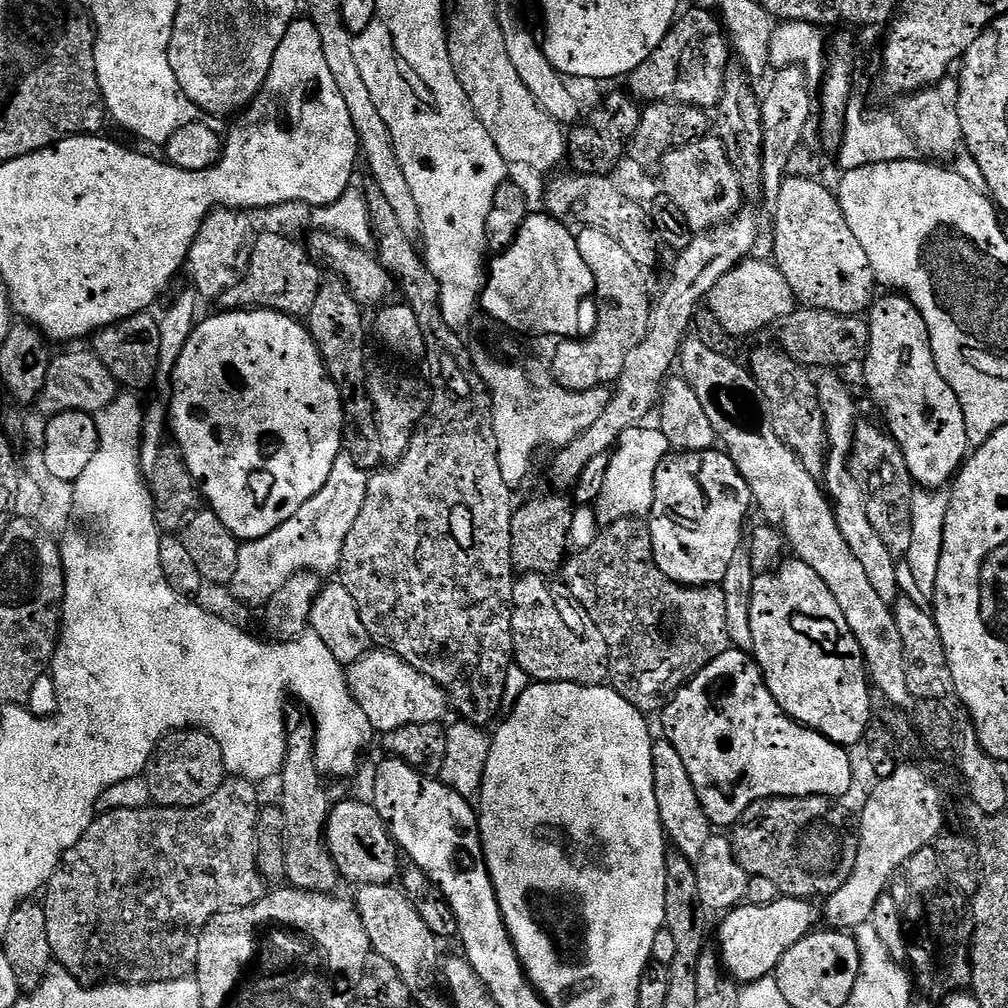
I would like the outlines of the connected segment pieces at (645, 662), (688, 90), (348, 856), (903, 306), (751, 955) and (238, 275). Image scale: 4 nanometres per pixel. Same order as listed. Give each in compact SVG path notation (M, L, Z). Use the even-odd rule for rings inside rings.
M643 519L619 520L607 525L607 527L598 532L596 540L591 542L590 546L579 549L574 555L577 556L569 555L563 565L563 583L567 584L573 598L586 609L590 614L590 618L594 618L598 630L602 630L602 638L606 638L606 646L608 647L608 680L611 687L615 688L618 694L622 694L622 698L626 698L626 702L630 702L639 712L645 714L651 714L651 712L659 713L665 703L675 696L679 688L683 688L685 684L690 683L705 666L710 662L714 662L714 658L721 656L729 647L730 641L725 633L725 624L727 622L726 601L722 588L720 586L685 586L676 583L666 574L662 574L662 570L656 565L656 559L654 558L652 535Z
M692 8L686 12L673 24L672 31L666 34L658 50L654 50L654 54L650 54L650 58L646 58L646 62L632 72L630 92L637 101L677 100L679 104L692 104L705 110L715 109L719 105L720 95L724 93L724 81L730 75L729 37L715 11Z
M340 800L328 813L326 843L341 877L353 880L356 886L366 884L391 885L401 875L402 853L388 831L388 823L380 817L375 804L364 800Z
M903 294L884 295L888 296L881 295L870 308L873 316L867 321L869 348L862 363L864 380L868 383L868 392L872 395L873 402L884 415L883 423L888 435L895 440L906 458L908 473L913 481L921 489L940 490L953 483L970 452L964 411L958 402L958 394L954 394L954 390L938 370L932 345L928 343L928 327L920 311Z
M793 896L775 899L769 904L745 902L731 909L720 924L718 955L727 975L741 985L773 975L786 950L802 942L802 938L806 938L817 927L818 908L813 901L796 900Z
M214 208L194 238L188 251L186 272L192 275L191 287L201 297L204 296L212 302L219 301L226 290L238 286L252 264L252 255L258 235L258 228L252 225L247 211L235 208ZM204 295L204 296L203 296Z

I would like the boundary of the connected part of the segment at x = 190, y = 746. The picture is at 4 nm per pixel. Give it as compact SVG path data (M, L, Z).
M198 728L169 732L154 750L146 769L152 804L161 808L193 808L223 786L226 779L222 746L210 733Z

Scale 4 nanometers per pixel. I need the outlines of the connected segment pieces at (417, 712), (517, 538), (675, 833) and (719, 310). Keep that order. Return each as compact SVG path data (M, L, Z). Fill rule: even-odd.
M370 650L360 660L347 665L346 675L352 697L370 718L373 729L383 734L411 724L438 724L450 712L448 693L426 674L414 670L400 656L383 650Z
M564 494L536 496L513 511L511 518L511 560L522 574L548 574L565 563L570 546L570 532L576 511L573 501ZM556 495L560 496L556 496Z
M667 738L657 739L653 743L652 761L654 762L654 794L658 798L658 814L664 827L664 835L675 851L681 852L682 855L689 858L698 857L702 854L702 846L706 846L706 842L714 834L714 828L708 825L709 813L702 806L702 802L690 782L690 774L682 762L678 750L674 750L674 746Z
M748 258L718 280L718 284L708 292L706 304L709 304L715 320L728 333L746 336L767 325L768 328L781 317L790 314L798 301L776 265Z

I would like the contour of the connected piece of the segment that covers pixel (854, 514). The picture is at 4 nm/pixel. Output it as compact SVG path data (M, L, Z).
M824 376L816 380L818 402L822 402L822 414L828 431L828 456L825 471L822 477L824 488L835 510L838 528L850 547L851 553L862 565L871 586L877 591L888 605L895 605L900 597L898 582L898 564L896 557L889 550L874 526L870 525L869 515L866 514L865 494L857 479L849 469L849 457L854 446L854 434L858 417L856 417L856 400L848 389L848 384L840 376Z

